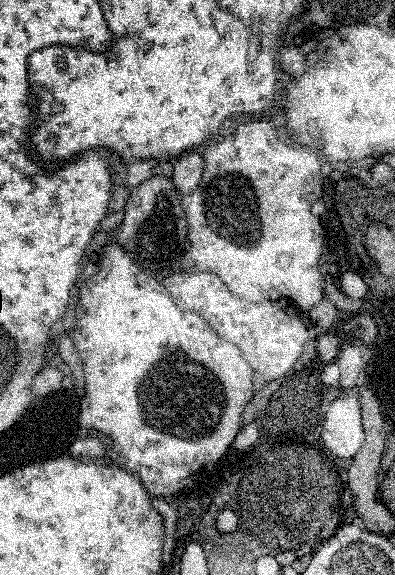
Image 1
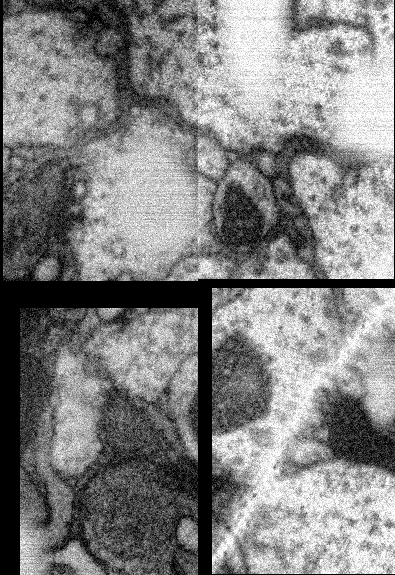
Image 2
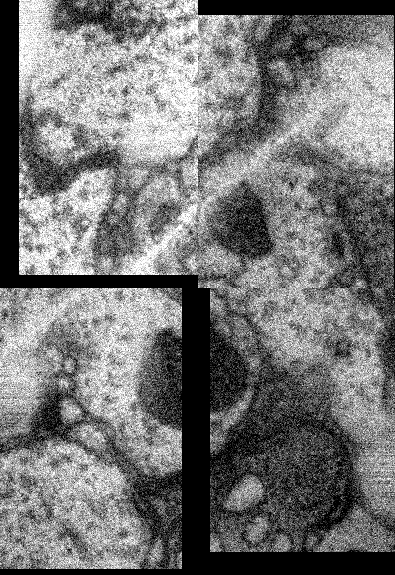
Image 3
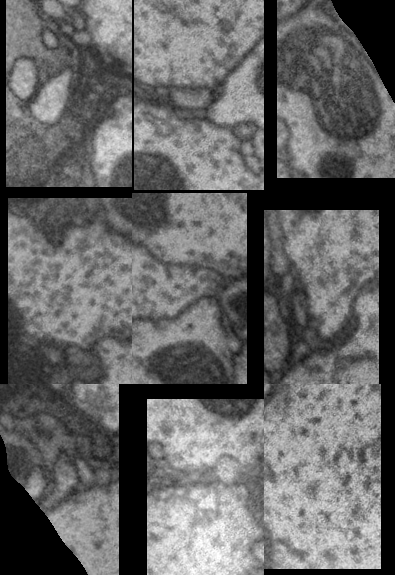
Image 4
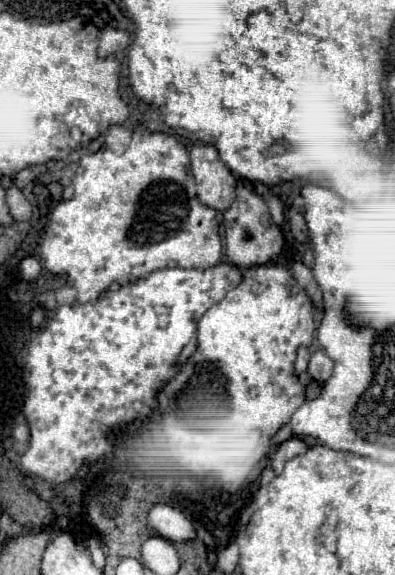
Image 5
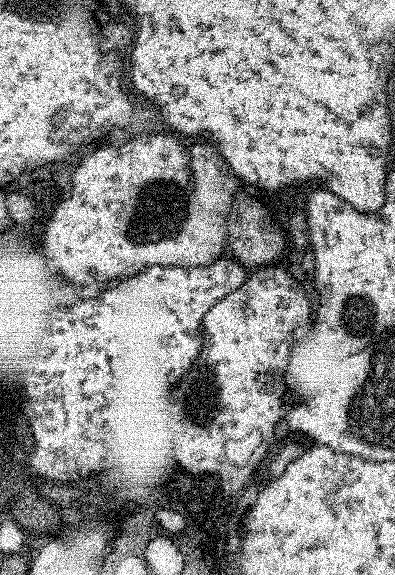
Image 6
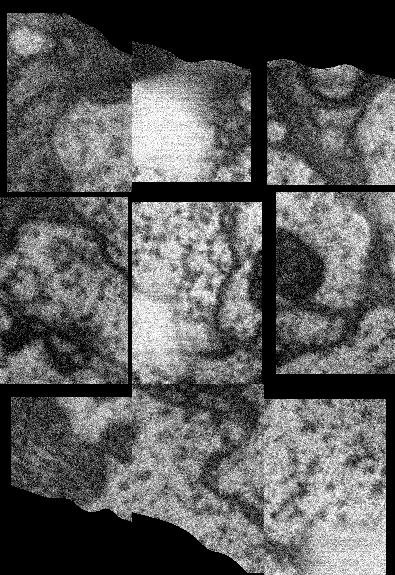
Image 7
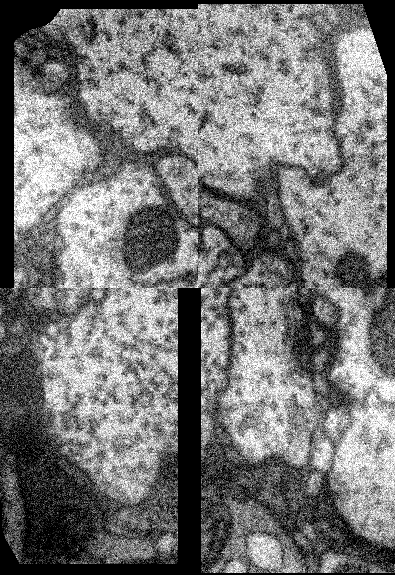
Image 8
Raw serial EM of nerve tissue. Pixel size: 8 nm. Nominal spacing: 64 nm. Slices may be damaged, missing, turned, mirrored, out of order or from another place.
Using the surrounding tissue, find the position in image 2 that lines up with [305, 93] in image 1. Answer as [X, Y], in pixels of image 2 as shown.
[95, 79]

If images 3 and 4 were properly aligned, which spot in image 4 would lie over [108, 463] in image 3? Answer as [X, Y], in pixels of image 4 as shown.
[165, 85]

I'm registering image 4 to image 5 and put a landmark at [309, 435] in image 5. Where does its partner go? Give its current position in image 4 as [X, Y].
[214, 100]

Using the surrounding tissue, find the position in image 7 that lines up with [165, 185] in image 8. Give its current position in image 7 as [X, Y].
[324, 311]

